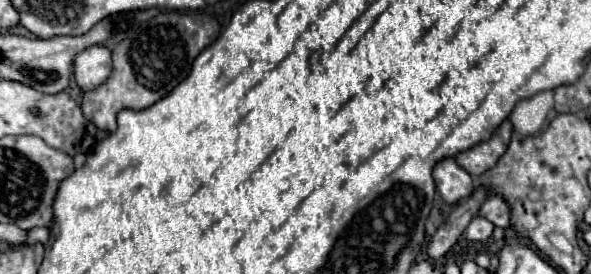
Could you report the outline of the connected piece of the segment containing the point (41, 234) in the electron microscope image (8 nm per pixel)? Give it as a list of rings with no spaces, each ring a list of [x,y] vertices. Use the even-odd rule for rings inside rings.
[[[32,228],[28,234],[28,244],[34,244],[34,242],[46,244],[48,240],[50,240],[50,228]]]

